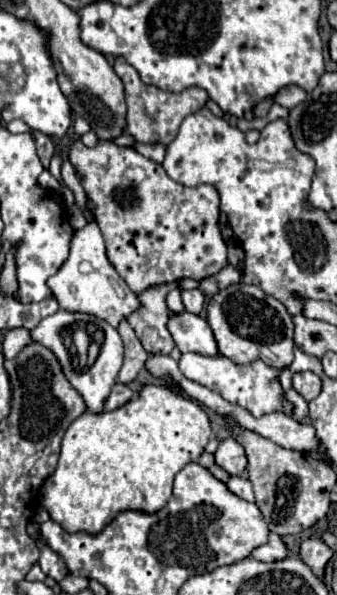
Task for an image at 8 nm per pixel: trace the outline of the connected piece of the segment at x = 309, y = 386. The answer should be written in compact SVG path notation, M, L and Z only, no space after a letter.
M303 371L303 373L295 373L293 375L293 387L295 391L305 399L305 401L311 401L319 395L321 391L321 379L311 373L311 371Z

